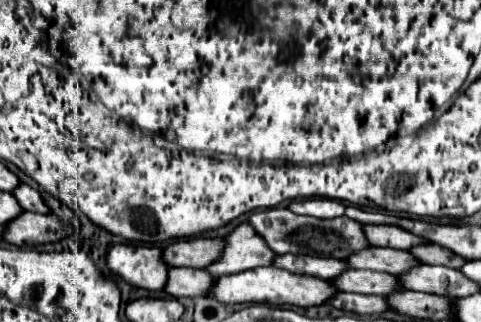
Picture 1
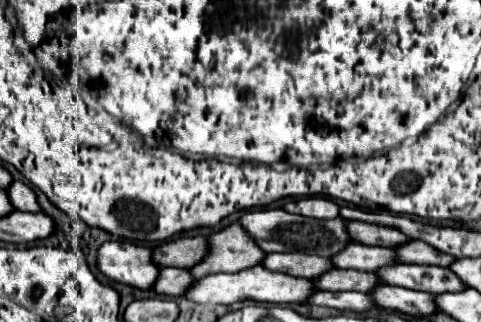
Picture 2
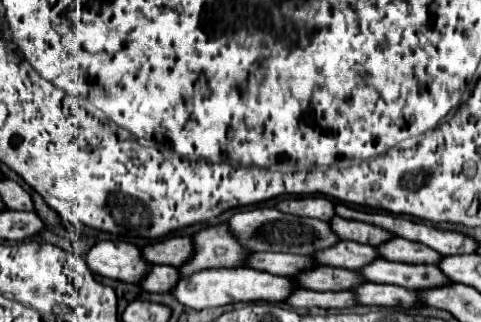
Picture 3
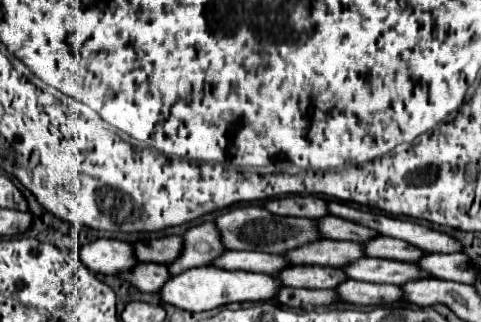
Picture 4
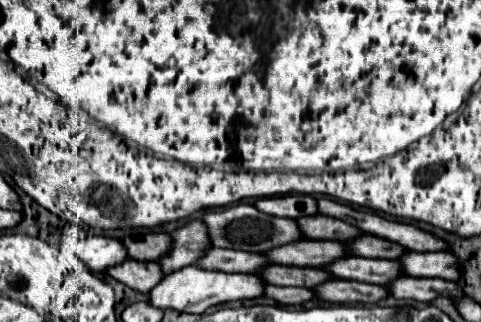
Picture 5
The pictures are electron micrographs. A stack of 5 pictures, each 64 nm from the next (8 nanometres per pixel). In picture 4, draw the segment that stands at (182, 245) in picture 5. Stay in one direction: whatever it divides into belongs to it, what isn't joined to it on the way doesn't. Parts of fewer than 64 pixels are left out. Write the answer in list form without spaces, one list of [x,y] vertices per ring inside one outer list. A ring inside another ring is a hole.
[[[202,222],[184,234],[184,252],[180,260],[168,266],[170,274],[176,276],[190,268],[208,266],[224,252],[226,252],[226,246],[222,242],[218,226],[214,222]]]

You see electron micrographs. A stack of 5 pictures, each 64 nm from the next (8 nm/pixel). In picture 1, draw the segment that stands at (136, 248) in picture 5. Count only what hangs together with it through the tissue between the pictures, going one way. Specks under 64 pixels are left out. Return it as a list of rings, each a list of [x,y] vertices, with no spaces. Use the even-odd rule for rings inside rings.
[[[194,238],[194,240],[178,240],[164,250],[164,262],[168,266],[194,266],[206,268],[216,262],[224,252],[222,238]]]

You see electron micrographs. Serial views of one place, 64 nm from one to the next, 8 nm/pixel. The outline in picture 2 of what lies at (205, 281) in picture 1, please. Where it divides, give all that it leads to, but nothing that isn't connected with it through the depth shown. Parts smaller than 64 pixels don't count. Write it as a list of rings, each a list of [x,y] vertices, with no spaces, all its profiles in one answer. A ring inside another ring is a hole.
[[[162,268],[154,290],[158,294],[168,294],[168,296],[178,298],[178,296],[184,296],[192,288],[194,282],[196,278],[192,276],[192,272],[184,268]]]

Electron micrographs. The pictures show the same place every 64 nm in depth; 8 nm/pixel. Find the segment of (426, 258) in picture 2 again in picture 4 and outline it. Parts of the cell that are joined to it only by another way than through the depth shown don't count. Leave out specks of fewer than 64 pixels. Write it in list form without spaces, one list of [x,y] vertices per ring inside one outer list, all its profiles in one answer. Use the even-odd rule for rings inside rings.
[[[378,236],[370,242],[364,244],[366,254],[368,256],[376,256],[376,258],[388,258],[388,260],[400,260],[400,262],[418,262],[422,256],[426,256],[428,252],[398,240],[398,238],[388,238],[388,236]]]

